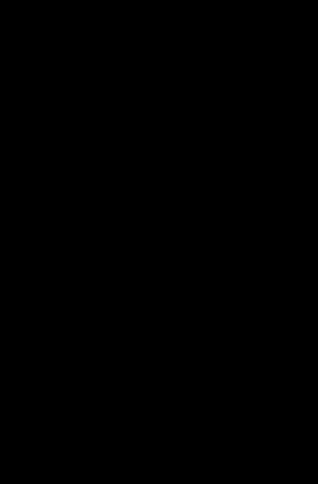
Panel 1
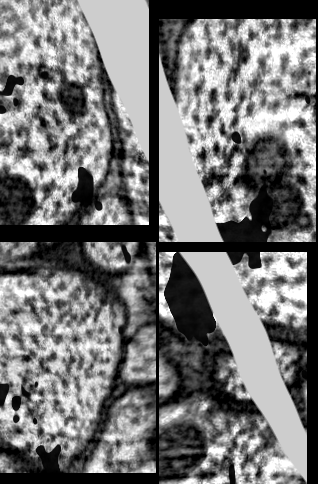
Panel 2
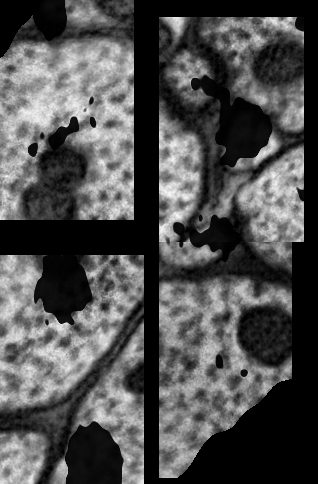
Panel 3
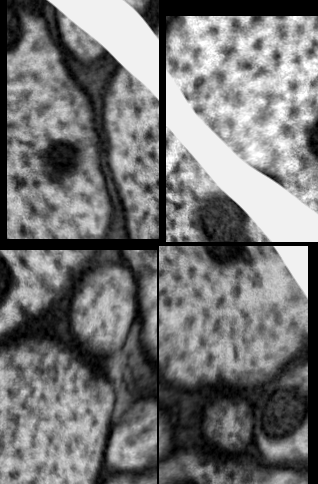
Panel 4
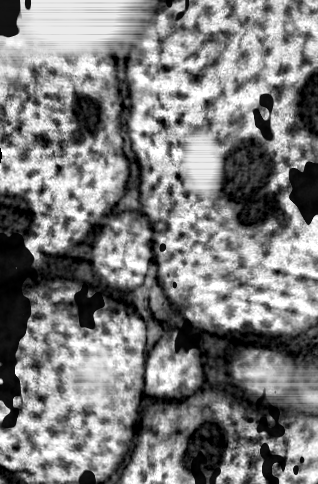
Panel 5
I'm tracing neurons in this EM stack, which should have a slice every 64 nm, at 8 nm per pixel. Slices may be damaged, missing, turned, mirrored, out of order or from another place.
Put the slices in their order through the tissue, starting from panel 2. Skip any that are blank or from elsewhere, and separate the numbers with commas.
2, 3, 4, 5

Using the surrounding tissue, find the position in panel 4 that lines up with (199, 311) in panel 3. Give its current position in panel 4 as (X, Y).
(52, 230)

